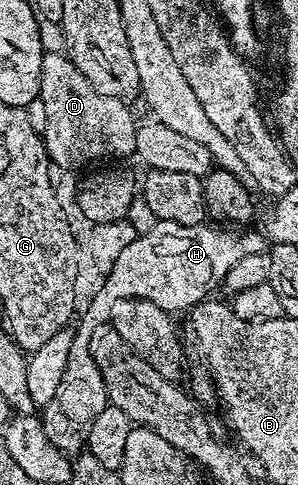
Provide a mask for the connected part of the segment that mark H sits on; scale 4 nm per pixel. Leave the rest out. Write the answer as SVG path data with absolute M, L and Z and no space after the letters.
M155 221L153 228L139 234L120 256L116 264L105 271L106 283L98 290L98 295L90 302L86 314L96 325L105 327L110 318L110 309L117 302L123 304L131 300L151 302L156 308L167 312L189 311L199 302L207 301L213 290L221 287L228 268L236 260L244 260L246 254L259 253L263 248L258 234L238 235L234 230L217 230L211 224L185 226L175 222Z

